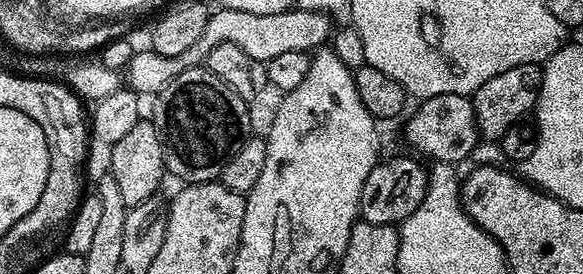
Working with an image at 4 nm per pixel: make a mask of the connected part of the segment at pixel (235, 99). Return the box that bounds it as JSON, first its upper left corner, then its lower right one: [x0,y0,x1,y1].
[160,66,252,184]

